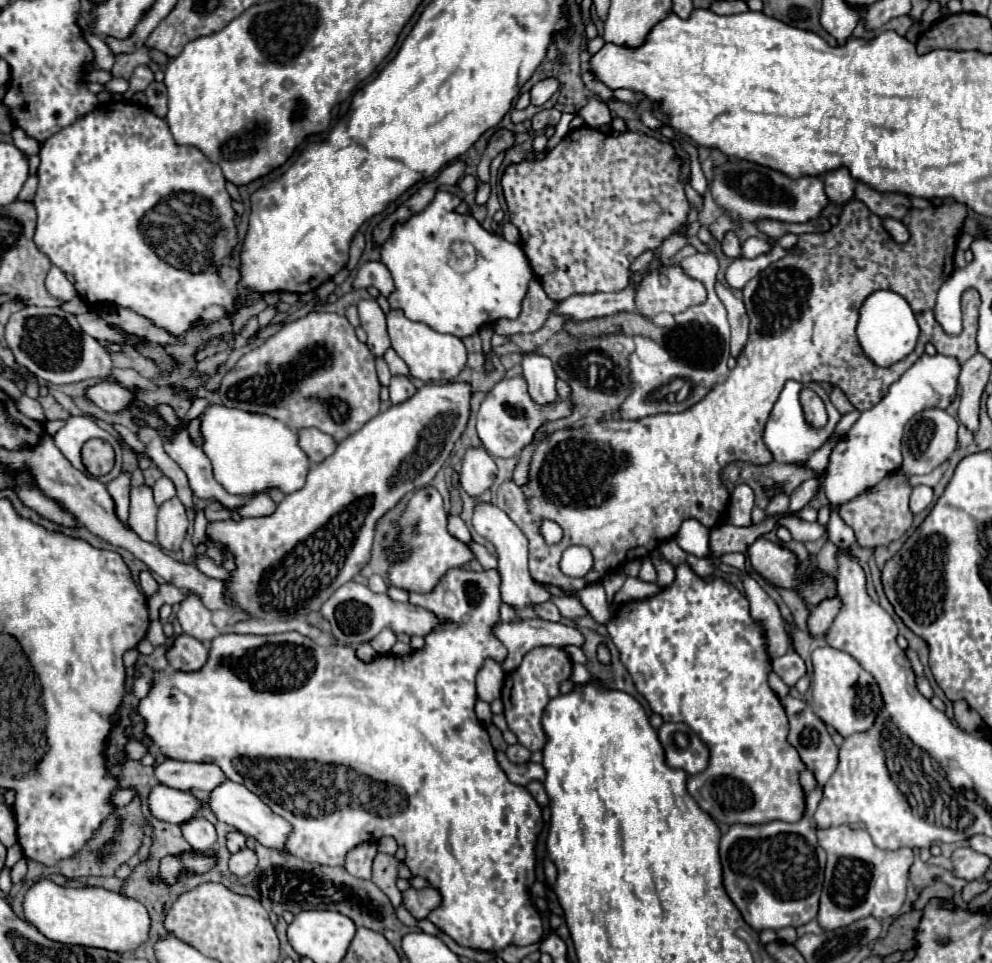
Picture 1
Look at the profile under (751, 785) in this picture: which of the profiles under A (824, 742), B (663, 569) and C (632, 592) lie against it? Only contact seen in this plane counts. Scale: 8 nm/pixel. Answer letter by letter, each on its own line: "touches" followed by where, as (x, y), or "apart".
A: touches (788, 732)
B: touches (672, 580)
C: touches (639, 599)

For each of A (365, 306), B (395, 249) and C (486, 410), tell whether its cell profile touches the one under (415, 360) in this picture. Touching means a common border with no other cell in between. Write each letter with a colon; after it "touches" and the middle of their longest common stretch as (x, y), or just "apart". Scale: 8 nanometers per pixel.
A: touches (387, 331)
B: touches (425, 323)
C: apart

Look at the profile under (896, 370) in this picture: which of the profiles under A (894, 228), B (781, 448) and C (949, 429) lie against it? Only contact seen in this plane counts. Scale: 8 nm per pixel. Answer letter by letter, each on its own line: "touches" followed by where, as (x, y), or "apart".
A: touches (891, 237)
B: touches (772, 409)
C: apart

